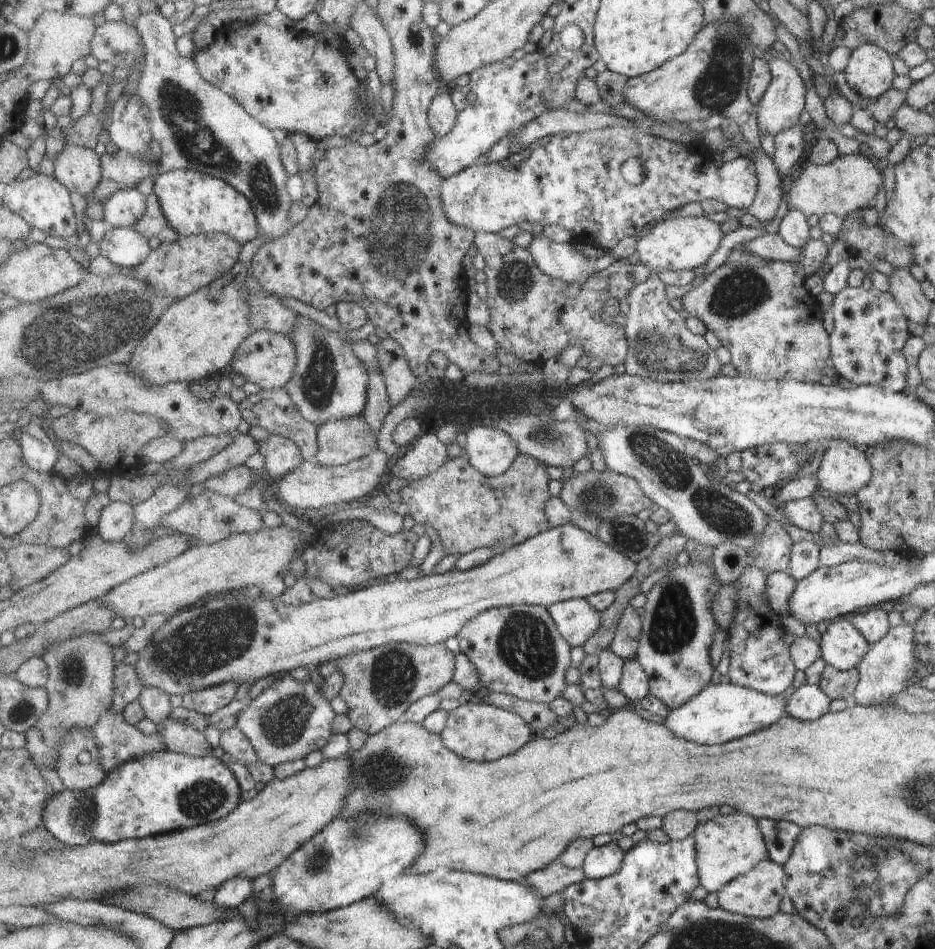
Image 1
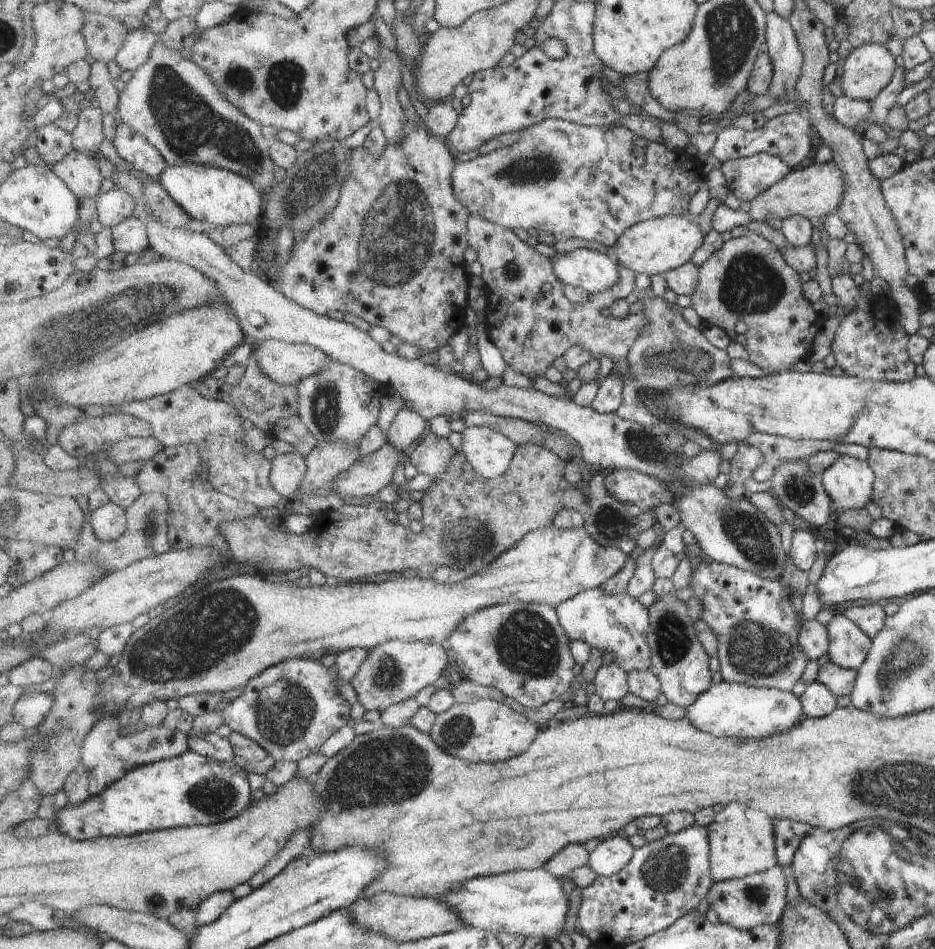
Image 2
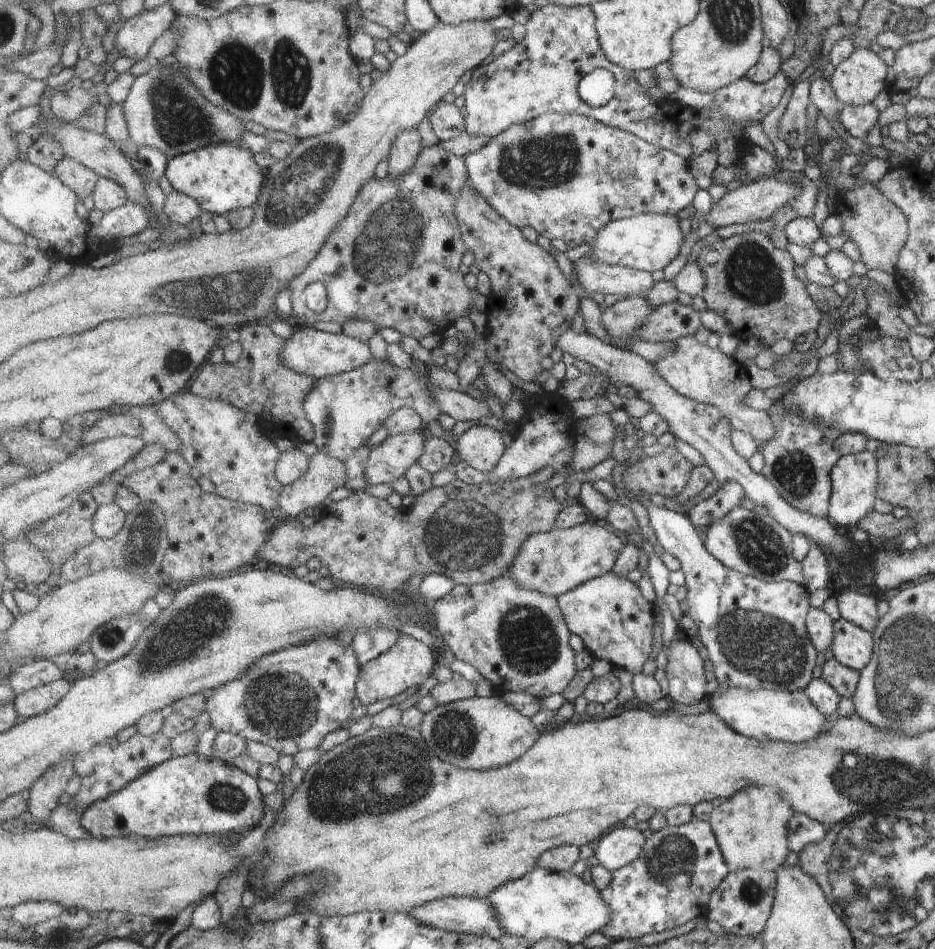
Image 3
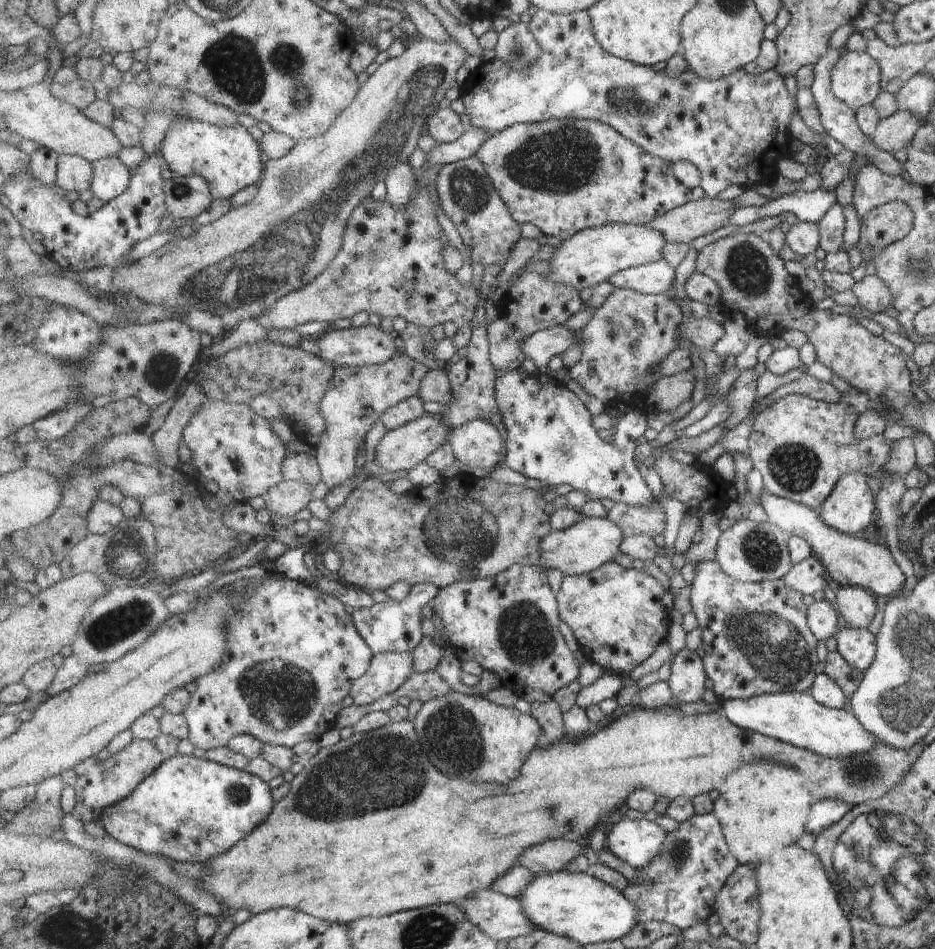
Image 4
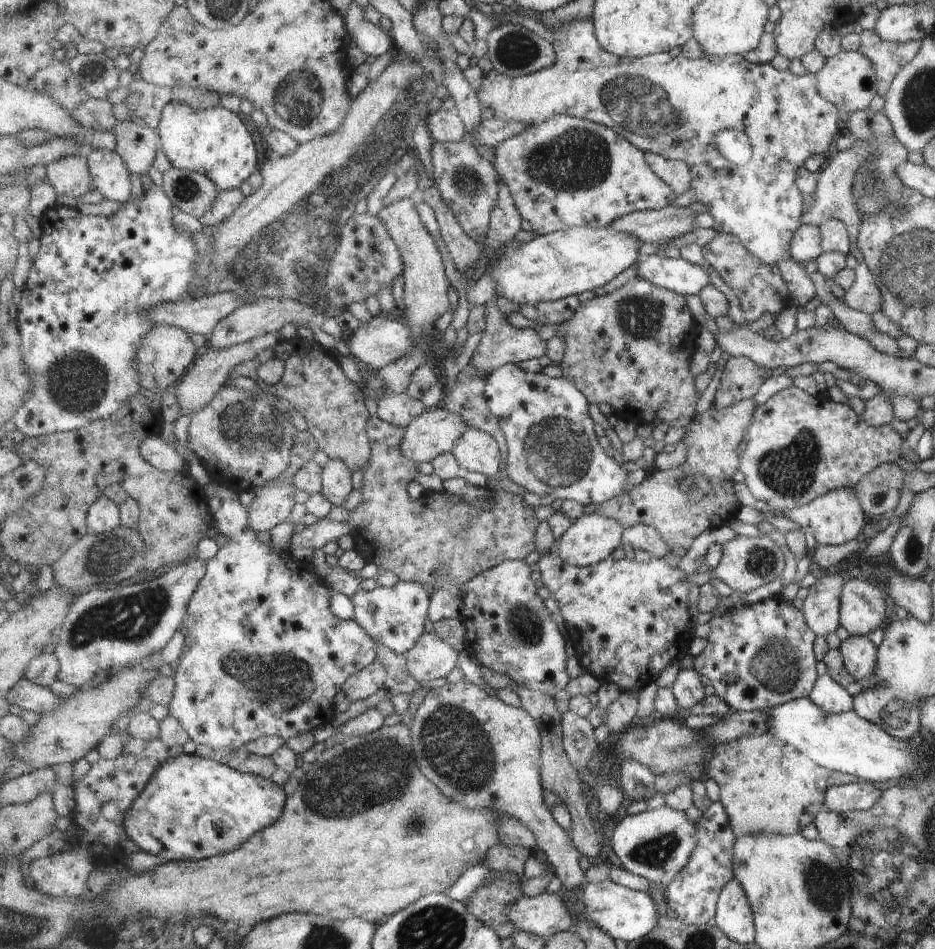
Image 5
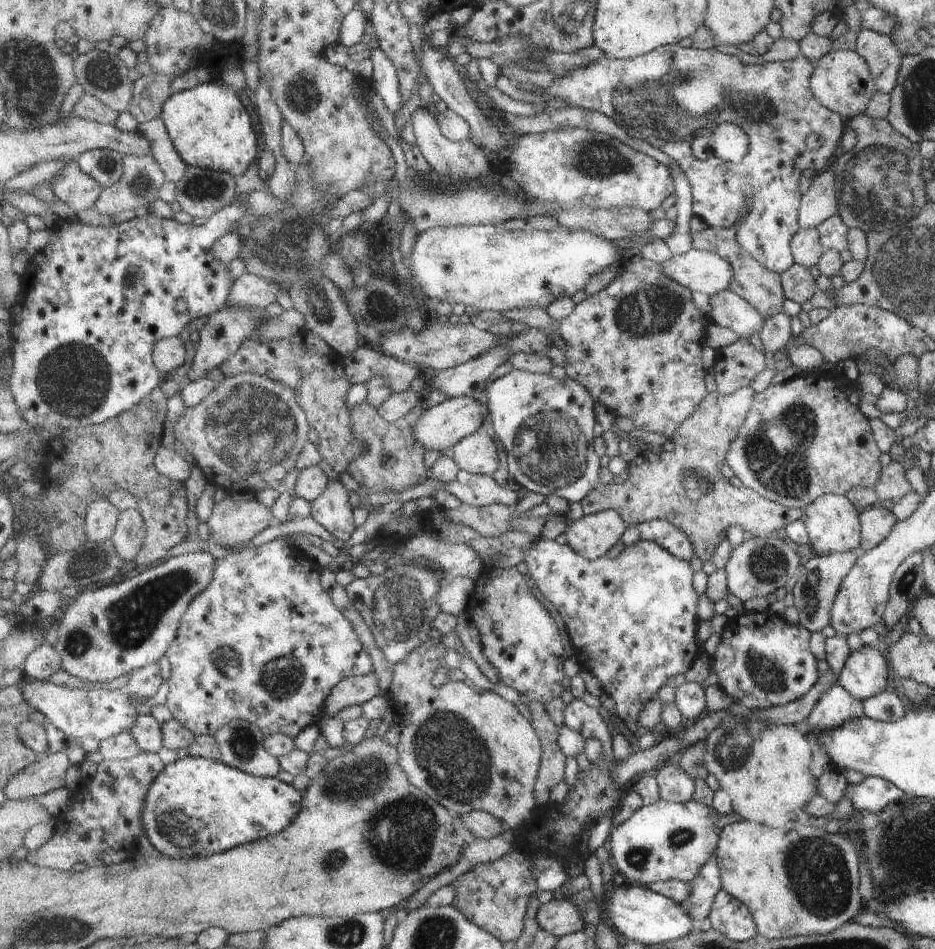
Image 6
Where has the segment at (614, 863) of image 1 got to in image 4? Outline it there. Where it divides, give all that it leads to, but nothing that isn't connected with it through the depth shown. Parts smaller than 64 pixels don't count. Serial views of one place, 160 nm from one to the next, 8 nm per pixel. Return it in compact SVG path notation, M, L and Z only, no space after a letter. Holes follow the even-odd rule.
M623 817L621 821L612 826L612 829L605 836L605 846L614 855L617 855L623 862L634 866L636 869L648 867L657 855L665 850L665 839L668 839L668 832L661 826L657 826L654 821L645 819L629 820Z

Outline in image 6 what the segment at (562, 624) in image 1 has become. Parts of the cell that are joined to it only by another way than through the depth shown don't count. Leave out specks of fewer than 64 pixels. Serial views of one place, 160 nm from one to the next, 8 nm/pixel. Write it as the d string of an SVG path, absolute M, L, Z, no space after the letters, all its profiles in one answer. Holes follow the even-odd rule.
M542 538L530 548L523 569L543 598L551 602L562 617L581 669L589 671L601 682L603 691L615 700L616 714L631 732L638 735L642 730L637 719L643 707L659 697L659 690L669 678L687 672L691 664L705 654L697 644L700 594L695 592L693 586L693 566L655 540L640 539L635 545L625 546L615 558L605 555L590 561L575 552L569 544L561 545L553 539Z

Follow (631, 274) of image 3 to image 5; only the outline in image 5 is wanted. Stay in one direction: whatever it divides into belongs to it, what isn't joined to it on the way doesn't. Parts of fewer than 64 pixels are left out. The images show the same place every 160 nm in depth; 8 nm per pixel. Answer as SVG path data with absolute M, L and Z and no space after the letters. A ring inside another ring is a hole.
M659 253L647 255L636 268L637 277L661 287L681 293L699 295L711 282L709 266L704 269L700 265L685 260L682 256L670 259Z

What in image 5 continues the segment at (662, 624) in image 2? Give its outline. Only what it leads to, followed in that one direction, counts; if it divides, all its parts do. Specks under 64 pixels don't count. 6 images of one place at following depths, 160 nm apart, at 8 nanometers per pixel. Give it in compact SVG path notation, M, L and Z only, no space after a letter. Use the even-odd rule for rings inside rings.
M695 668L680 669L670 689L677 702L689 709L705 700L705 684L706 681Z

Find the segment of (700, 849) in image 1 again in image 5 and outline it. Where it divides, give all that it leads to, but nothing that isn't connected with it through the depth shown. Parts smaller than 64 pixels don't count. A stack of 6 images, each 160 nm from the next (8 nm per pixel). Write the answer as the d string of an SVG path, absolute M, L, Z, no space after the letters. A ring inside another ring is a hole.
M761 733L756 737L739 737L713 746L714 757L708 762L706 774L719 787L718 802L725 808L733 836L741 835L793 835L801 832L822 809L825 785L830 771L815 764L808 756L777 740L771 733Z

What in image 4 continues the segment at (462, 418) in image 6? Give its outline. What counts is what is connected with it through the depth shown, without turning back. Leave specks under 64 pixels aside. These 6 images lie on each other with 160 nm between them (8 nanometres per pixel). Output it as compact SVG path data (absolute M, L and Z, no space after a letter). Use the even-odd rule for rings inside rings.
M426 414L423 418L412 423L400 426L392 431L387 431L379 444L375 447L375 464L388 473L407 470L408 472L418 464L426 462L429 455L432 455L439 447L449 443L452 427L446 422L444 425L433 418L432 414Z

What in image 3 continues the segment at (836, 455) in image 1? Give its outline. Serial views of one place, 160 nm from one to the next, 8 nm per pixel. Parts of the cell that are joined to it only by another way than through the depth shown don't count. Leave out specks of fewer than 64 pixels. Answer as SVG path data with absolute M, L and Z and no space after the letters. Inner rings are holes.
M861 451L839 457L829 471L830 495L828 498L827 518L835 525L853 526L865 513L868 513L876 496L876 462L874 452Z

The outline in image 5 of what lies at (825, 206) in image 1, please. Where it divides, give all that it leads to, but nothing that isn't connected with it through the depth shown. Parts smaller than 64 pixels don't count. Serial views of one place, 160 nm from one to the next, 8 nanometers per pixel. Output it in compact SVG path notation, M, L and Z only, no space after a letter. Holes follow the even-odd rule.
M669 205L664 209L632 212L609 227L636 236L642 243L659 246L697 230L697 215L691 208Z

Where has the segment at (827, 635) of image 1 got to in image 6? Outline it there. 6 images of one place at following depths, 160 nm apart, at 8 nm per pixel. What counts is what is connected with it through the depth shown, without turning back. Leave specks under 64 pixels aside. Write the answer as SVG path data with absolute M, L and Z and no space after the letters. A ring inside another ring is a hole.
M873 645L851 651L835 682L859 702L885 690L889 670Z

